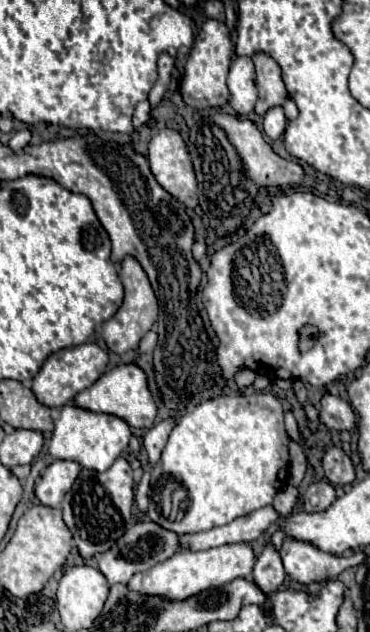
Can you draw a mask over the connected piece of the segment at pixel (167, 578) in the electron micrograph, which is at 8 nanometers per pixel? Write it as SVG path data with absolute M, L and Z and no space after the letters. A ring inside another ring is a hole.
M245 542L225 544L219 548L209 548L209 550L201 550L201 552L181 550L181 552L173 554L173 558L153 566L141 574L135 574L129 580L129 588L135 592L141 592L141 594L163 596L167 600L185 600L207 588L223 586L235 578L249 578L253 572L253 562L255 562L253 548Z

